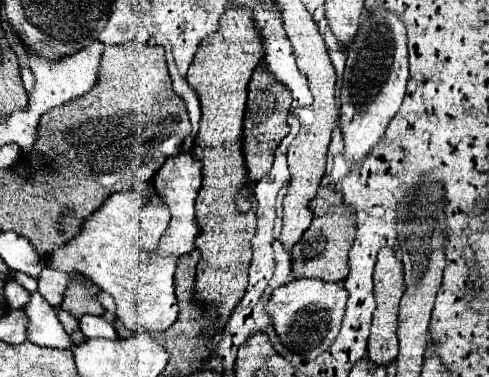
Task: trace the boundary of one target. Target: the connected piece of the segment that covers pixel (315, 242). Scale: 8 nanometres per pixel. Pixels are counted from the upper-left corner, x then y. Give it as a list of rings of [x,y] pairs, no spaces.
[[[321,186],[315,198],[309,202],[313,212],[311,226],[295,242],[291,250],[291,266],[295,278],[319,278],[325,282],[341,282],[347,274],[347,252],[355,238],[355,216],[349,206],[341,202],[341,196],[331,186]]]

